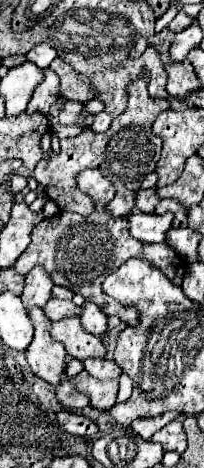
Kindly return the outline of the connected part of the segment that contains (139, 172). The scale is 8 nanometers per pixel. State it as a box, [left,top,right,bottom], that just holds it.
[35,79,169,215]

